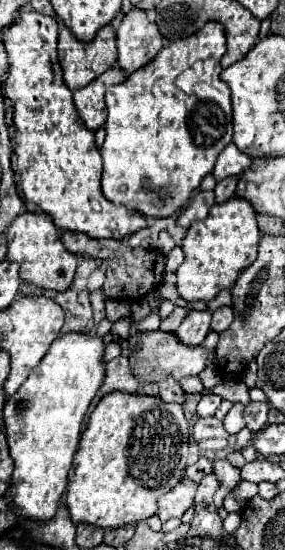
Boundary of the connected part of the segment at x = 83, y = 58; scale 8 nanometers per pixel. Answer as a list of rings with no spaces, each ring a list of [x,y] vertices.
[[[105,25],[103,29],[99,29],[99,33],[95,35],[95,39],[91,43],[83,43],[79,41],[67,27],[63,27],[59,31],[59,65],[63,69],[63,79],[65,85],[75,91],[81,89],[85,85],[89,85],[95,77],[99,77],[101,73],[105,73],[107,69],[111,69],[117,61],[117,41],[115,41],[115,31],[111,25]]]

